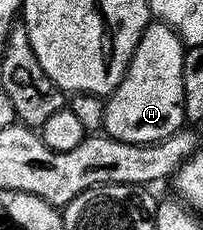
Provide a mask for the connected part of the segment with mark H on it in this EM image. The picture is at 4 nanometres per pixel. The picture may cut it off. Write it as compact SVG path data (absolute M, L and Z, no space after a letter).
M151 21L119 85L104 100L104 134L124 143L158 143L186 126L183 109L183 61L186 44L166 23Z

